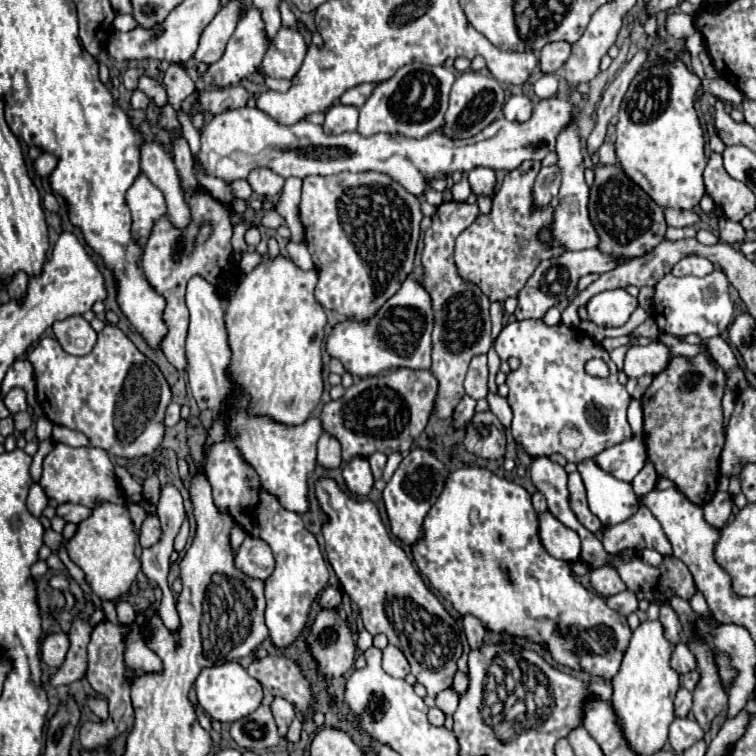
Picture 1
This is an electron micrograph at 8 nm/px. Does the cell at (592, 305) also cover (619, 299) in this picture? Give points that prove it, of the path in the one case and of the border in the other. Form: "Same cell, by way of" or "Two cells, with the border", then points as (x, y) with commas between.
Same cell, by way of (606, 301)

